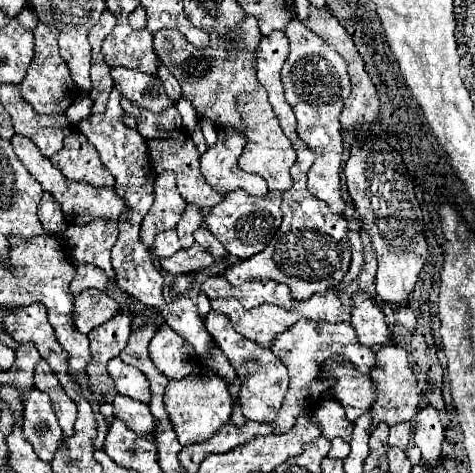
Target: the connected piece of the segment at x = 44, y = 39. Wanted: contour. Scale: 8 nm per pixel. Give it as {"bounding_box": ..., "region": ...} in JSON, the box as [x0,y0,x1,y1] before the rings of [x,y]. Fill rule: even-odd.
{"bounding_box":[21,23,79,115],"region":[[[39,23],[33,29],[33,35],[35,35],[35,57],[21,83],[21,95],[25,101],[29,101],[33,105],[33,109],[37,113],[61,113],[63,115],[67,111],[67,107],[79,97],[79,89],[75,87],[75,83],[69,75],[69,69],[59,55],[59,47],[57,47],[59,31],[55,27]]]}

